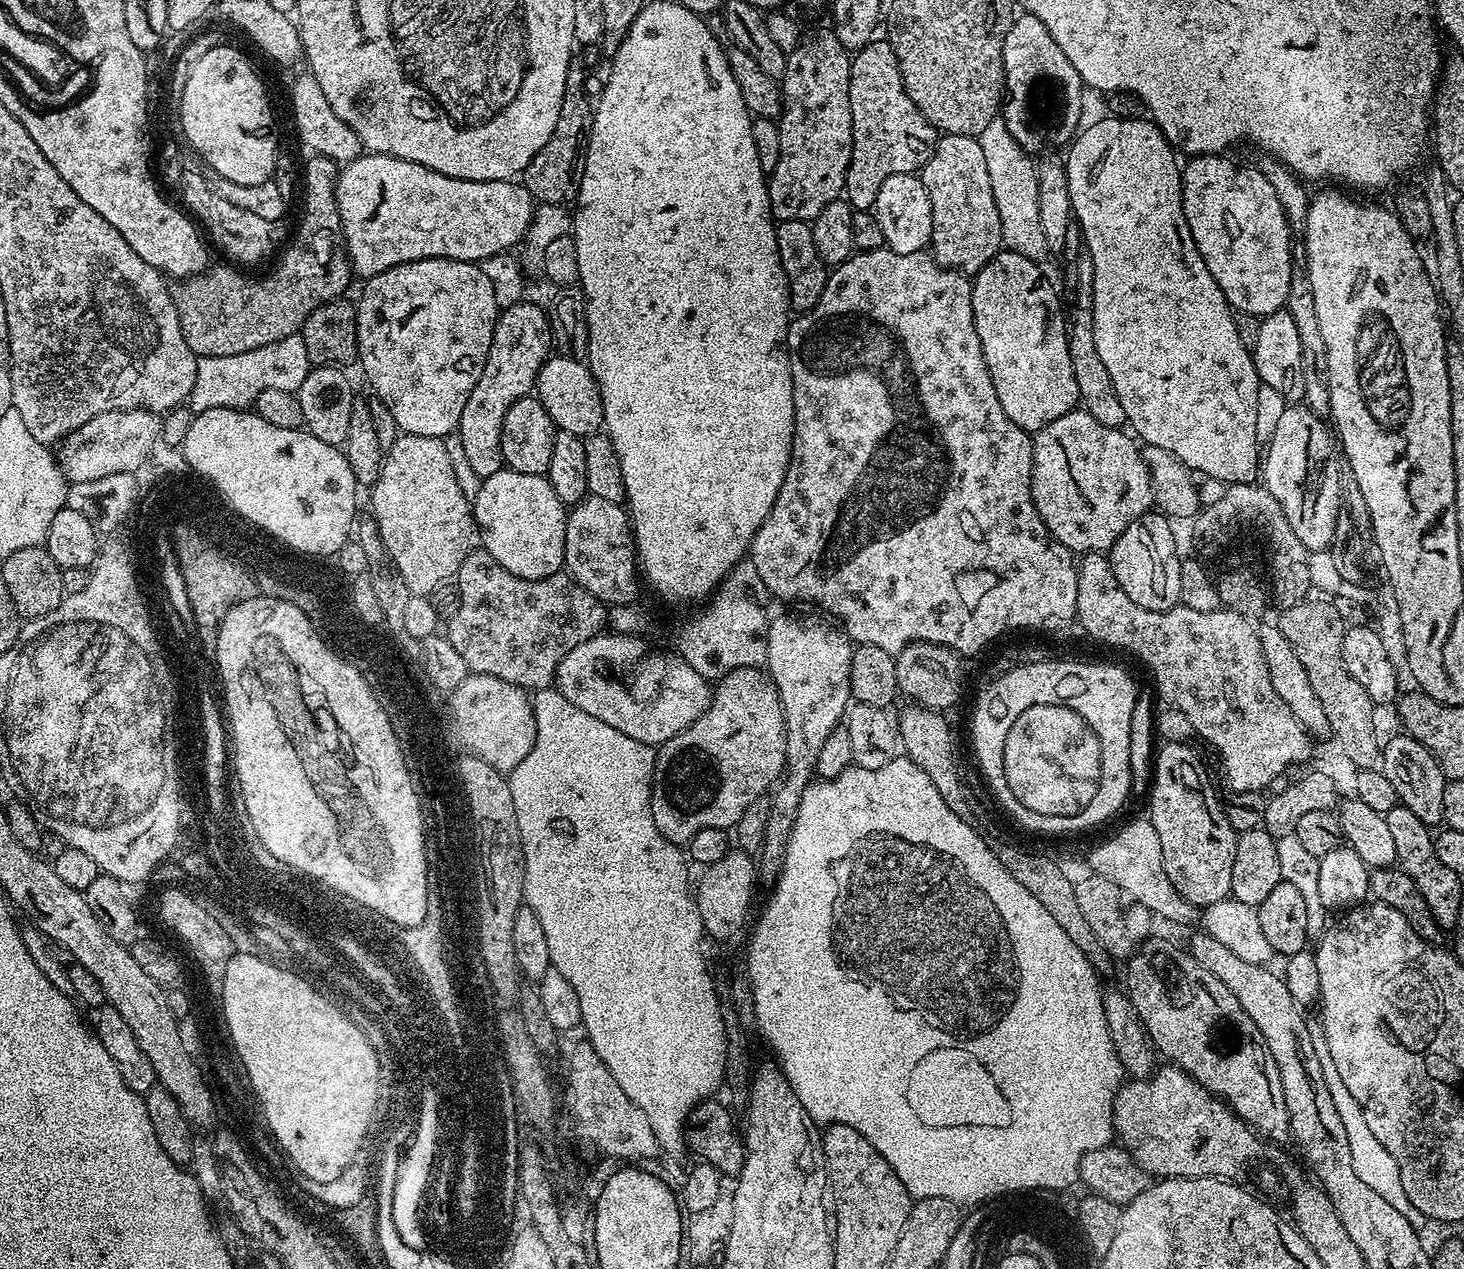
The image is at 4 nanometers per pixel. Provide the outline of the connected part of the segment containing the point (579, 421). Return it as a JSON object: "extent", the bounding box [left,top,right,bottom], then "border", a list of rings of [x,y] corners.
{"extent":[534,354,604,438],"border":[[[563,354],[549,355],[540,367],[534,392],[540,397],[542,406],[546,406],[559,431],[581,438],[601,431],[604,422],[604,399],[600,397],[600,387],[583,359]]]}

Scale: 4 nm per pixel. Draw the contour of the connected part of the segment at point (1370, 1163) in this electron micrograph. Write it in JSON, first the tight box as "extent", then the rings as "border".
{"extent":[1308,1018,1430,1234],"border":[[[1312,1018],[1308,1020],[1308,1029],[1310,1030],[1310,1042],[1314,1042],[1314,1050],[1318,1053],[1318,1062],[1322,1062],[1322,1078],[1326,1078],[1326,1087],[1330,1089],[1330,1098],[1334,1098],[1334,1106],[1338,1114],[1342,1117],[1342,1127],[1346,1130],[1346,1139],[1350,1141],[1350,1154],[1354,1158],[1354,1174],[1370,1186],[1370,1190],[1375,1190],[1377,1194],[1382,1194],[1390,1206],[1398,1209],[1398,1214],[1406,1214],[1406,1222],[1414,1226],[1414,1230],[1421,1234],[1426,1233],[1430,1227],[1430,1221],[1427,1216],[1406,1198],[1406,1190],[1402,1190],[1402,1178],[1398,1178],[1398,1162],[1394,1162],[1393,1156],[1388,1153],[1386,1146],[1374,1138],[1374,1133],[1370,1131],[1370,1125],[1366,1122],[1366,1114],[1362,1114],[1362,1106],[1358,1106],[1358,1101],[1354,1099],[1354,1094],[1346,1087],[1346,1082],[1342,1082],[1338,1069],[1335,1066],[1334,1058],[1330,1054],[1330,1046],[1326,1043],[1326,1034],[1324,1027],[1320,1024],[1319,1019]]]}

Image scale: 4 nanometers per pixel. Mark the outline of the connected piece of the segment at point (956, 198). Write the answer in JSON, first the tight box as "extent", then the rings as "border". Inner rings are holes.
{"extent":[918,135,1004,274],"border":[[[941,135],[918,175],[924,181],[932,207],[931,255],[965,274],[979,272],[1004,244],[1002,218],[998,218],[998,206],[994,206],[994,190],[990,190],[990,173],[986,171],[979,139]]]}

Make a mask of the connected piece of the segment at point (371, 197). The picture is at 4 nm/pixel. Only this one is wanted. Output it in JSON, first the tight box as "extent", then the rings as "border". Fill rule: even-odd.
{"extent":[336,154,534,277],"border":[[[361,154],[339,169],[336,201],[348,262],[357,277],[377,276],[399,264],[442,258],[479,262],[523,241],[534,201],[523,183],[459,180],[397,156]]]}

